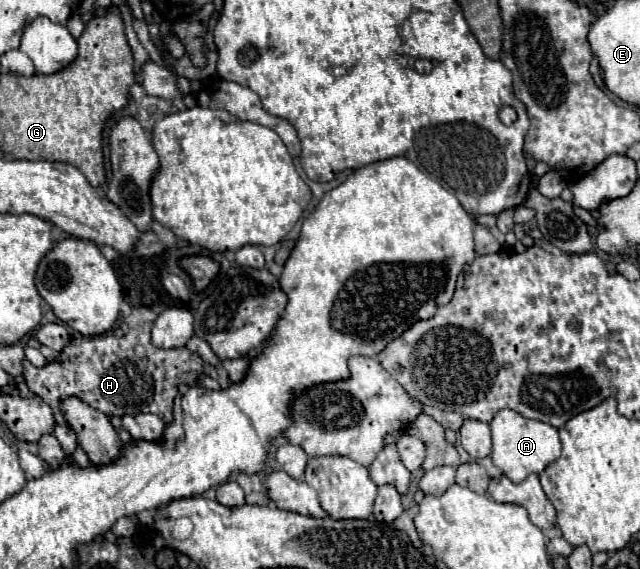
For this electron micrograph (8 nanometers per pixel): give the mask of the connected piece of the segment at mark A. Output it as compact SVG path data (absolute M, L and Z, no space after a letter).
M501 409L493 417L491 435L493 435L493 463L511 479L511 481L523 481L523 477L531 473L541 473L551 461L555 461L561 455L561 441L559 433L553 425L527 419L519 415L513 409Z

